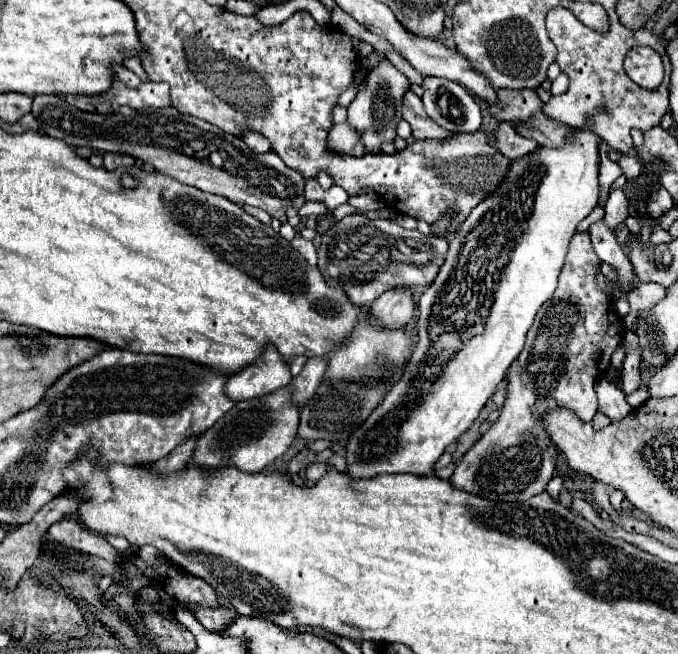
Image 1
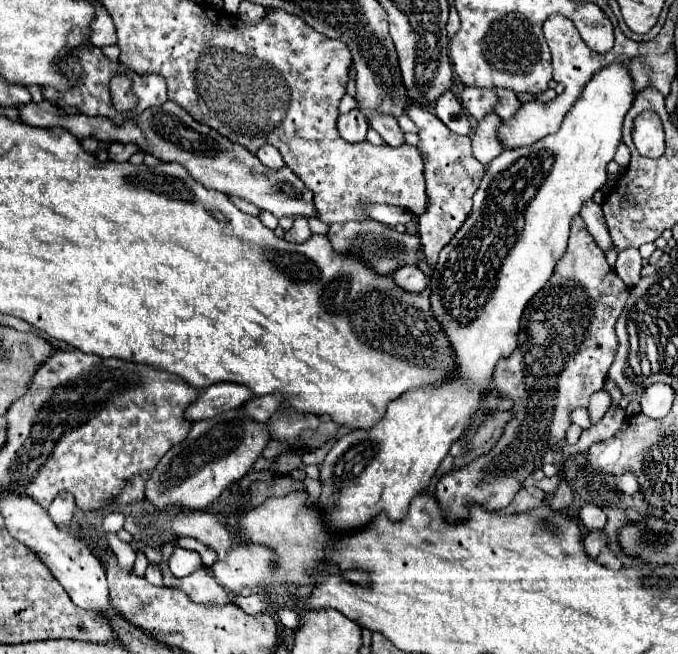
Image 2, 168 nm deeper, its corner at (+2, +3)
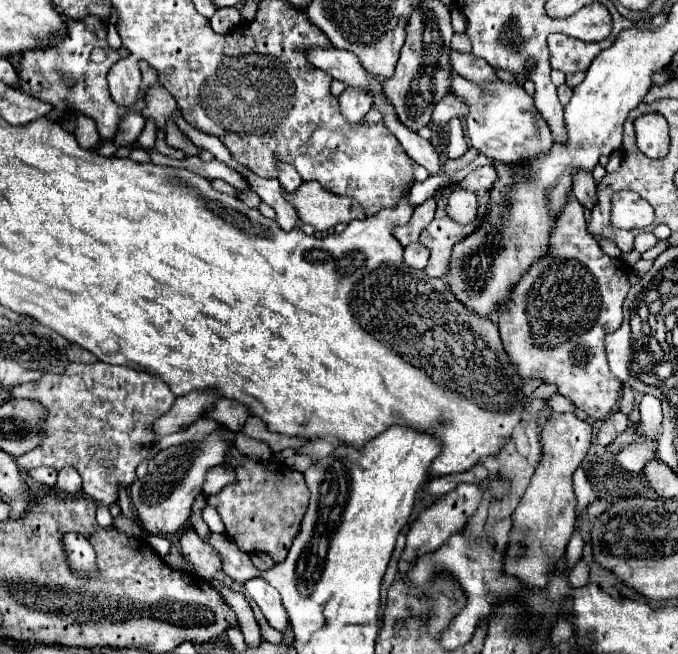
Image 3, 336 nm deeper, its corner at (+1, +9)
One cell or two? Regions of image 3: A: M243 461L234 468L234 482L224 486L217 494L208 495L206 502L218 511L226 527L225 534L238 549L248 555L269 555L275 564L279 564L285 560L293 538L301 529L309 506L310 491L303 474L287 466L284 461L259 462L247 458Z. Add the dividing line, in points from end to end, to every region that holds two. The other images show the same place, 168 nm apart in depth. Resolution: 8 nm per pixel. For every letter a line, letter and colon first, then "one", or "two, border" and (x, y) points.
A: one

